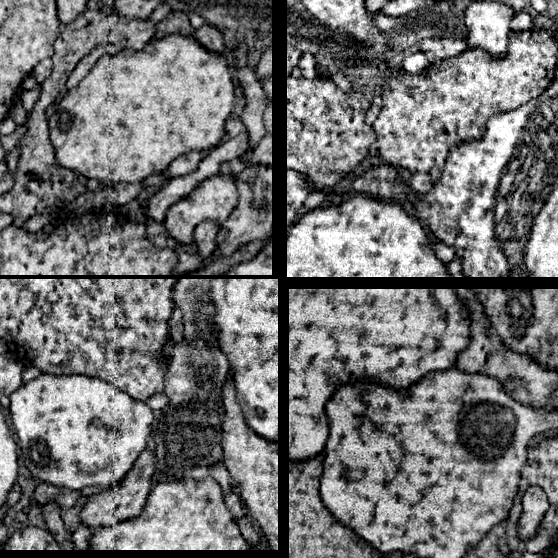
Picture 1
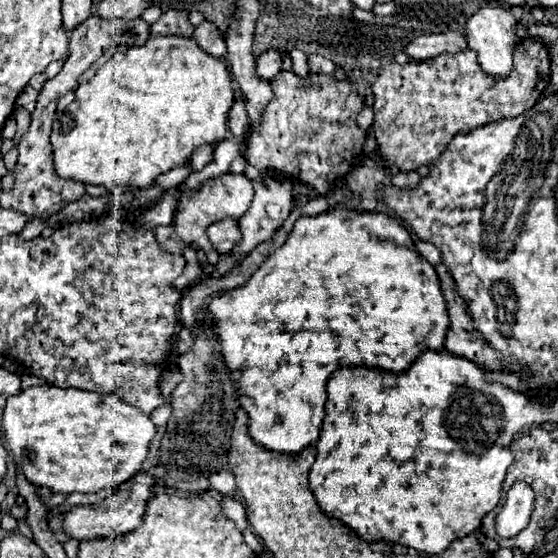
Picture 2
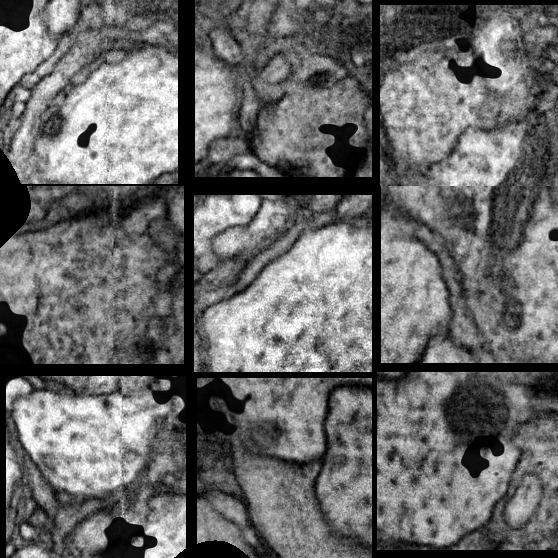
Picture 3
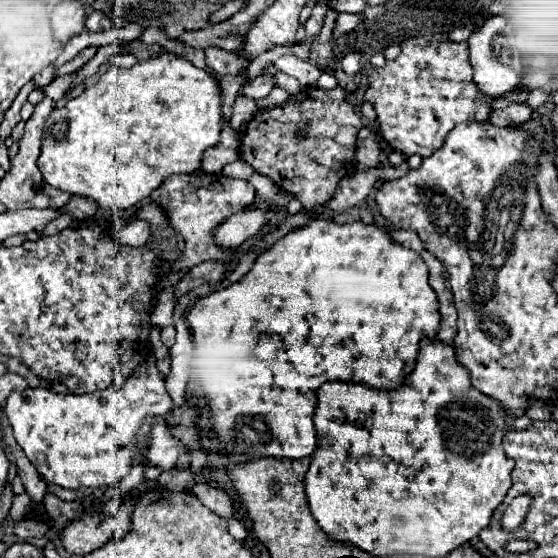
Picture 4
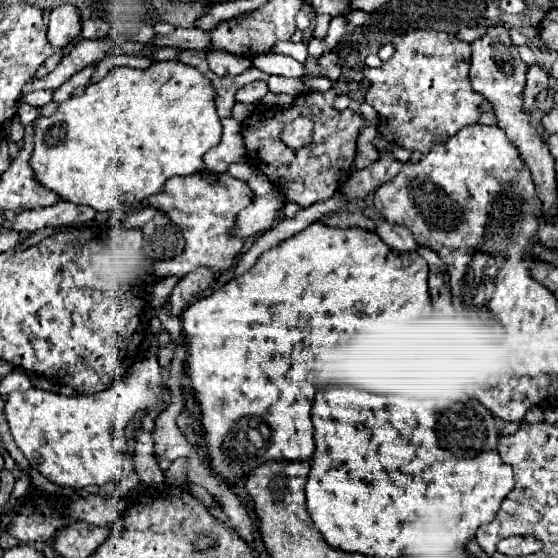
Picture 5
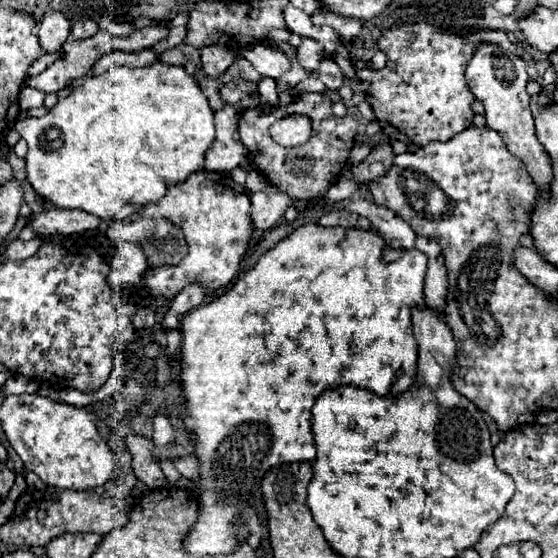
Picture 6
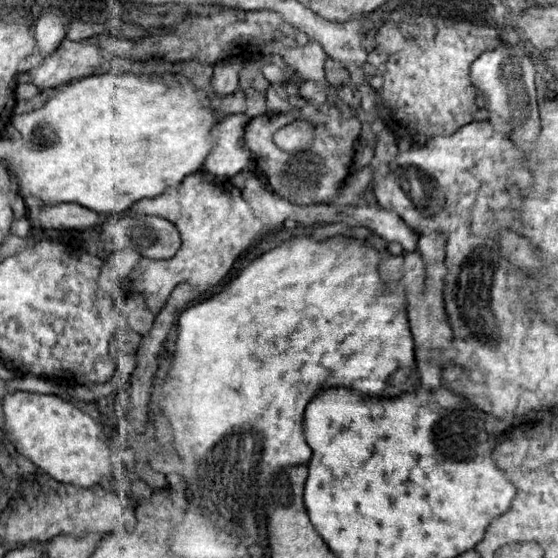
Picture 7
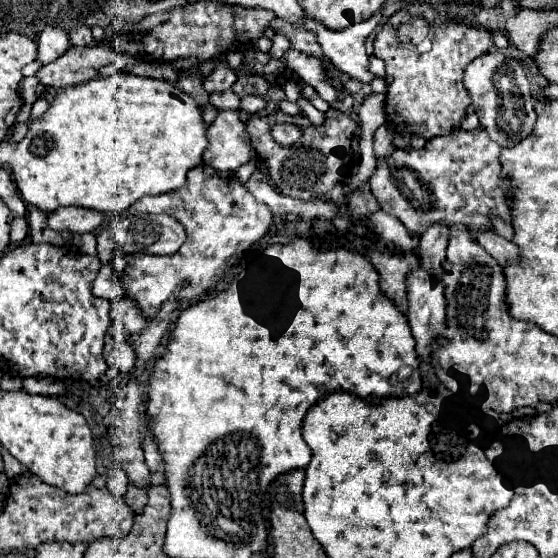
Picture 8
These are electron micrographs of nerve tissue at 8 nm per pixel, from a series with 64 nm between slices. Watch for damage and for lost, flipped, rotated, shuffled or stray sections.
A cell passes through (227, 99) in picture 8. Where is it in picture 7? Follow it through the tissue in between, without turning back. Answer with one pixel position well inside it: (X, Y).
(236, 103)

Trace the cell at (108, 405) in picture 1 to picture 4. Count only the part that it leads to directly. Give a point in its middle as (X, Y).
(77, 441)

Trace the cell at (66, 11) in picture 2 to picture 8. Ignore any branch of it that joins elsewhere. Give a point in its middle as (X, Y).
(53, 43)

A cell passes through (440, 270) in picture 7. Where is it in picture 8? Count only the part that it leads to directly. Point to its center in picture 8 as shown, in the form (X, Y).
(433, 243)

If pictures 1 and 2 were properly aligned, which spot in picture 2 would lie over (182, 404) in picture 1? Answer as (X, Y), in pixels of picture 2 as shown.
(193, 421)

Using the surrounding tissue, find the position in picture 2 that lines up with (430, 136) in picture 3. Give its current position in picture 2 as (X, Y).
(424, 131)

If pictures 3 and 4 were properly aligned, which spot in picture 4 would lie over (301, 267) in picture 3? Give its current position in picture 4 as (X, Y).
(294, 259)

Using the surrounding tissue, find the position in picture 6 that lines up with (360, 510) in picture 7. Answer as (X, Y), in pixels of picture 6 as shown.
(361, 513)

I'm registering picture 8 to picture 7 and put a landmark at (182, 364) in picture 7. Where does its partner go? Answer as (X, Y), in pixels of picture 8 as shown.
(181, 362)

